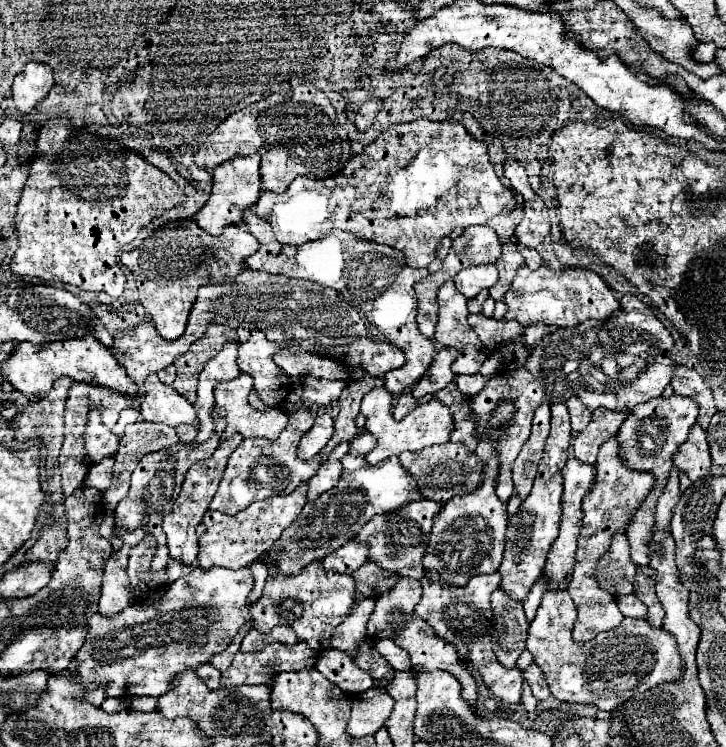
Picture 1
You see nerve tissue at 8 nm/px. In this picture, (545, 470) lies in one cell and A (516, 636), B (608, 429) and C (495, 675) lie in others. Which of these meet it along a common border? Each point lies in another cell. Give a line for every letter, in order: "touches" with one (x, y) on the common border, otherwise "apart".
A: touches (509, 595)
B: touches (570, 444)
C: touches (501, 577)

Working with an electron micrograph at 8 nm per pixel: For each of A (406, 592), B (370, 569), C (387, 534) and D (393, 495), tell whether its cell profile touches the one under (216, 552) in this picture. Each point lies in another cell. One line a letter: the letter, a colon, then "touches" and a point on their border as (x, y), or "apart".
A: apart
B: apart
C: apart
D: touches (290, 524)

